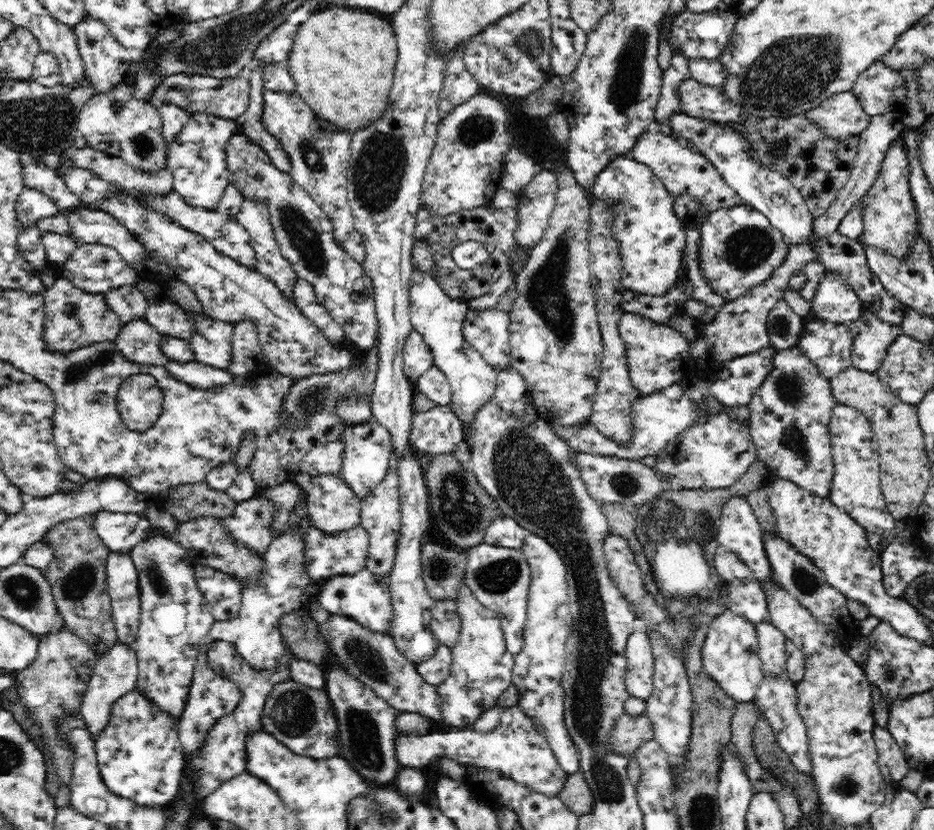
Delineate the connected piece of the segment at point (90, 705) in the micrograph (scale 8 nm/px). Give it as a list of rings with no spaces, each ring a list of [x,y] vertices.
[[[117,642],[110,647],[106,654],[97,659],[92,676],[84,691],[81,710],[79,711],[85,718],[90,733],[94,734],[94,741],[99,738],[102,730],[108,725],[114,702],[136,688],[138,675],[136,653],[127,644]]]

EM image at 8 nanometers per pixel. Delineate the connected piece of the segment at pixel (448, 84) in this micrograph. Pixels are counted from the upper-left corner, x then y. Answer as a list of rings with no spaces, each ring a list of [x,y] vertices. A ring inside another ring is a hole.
[[[468,71],[447,73],[441,92],[439,107],[443,115],[450,112],[455,106],[470,100],[482,90],[481,84]]]

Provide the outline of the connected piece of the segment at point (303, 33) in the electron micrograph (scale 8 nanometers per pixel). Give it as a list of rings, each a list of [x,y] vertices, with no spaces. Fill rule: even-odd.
[[[335,5],[311,12],[308,22],[299,26],[285,63],[295,82],[294,91],[317,116],[329,124],[336,124],[342,131],[354,133],[378,120],[386,110],[386,96],[393,85],[398,55],[397,39],[389,19],[382,19],[366,10]]]

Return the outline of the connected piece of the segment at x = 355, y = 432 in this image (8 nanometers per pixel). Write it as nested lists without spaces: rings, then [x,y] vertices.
[[[370,420],[360,425],[349,426],[342,432],[344,443],[344,460],[340,475],[349,484],[360,500],[370,496],[370,492],[382,482],[392,464],[393,444],[391,434],[376,420]]]

